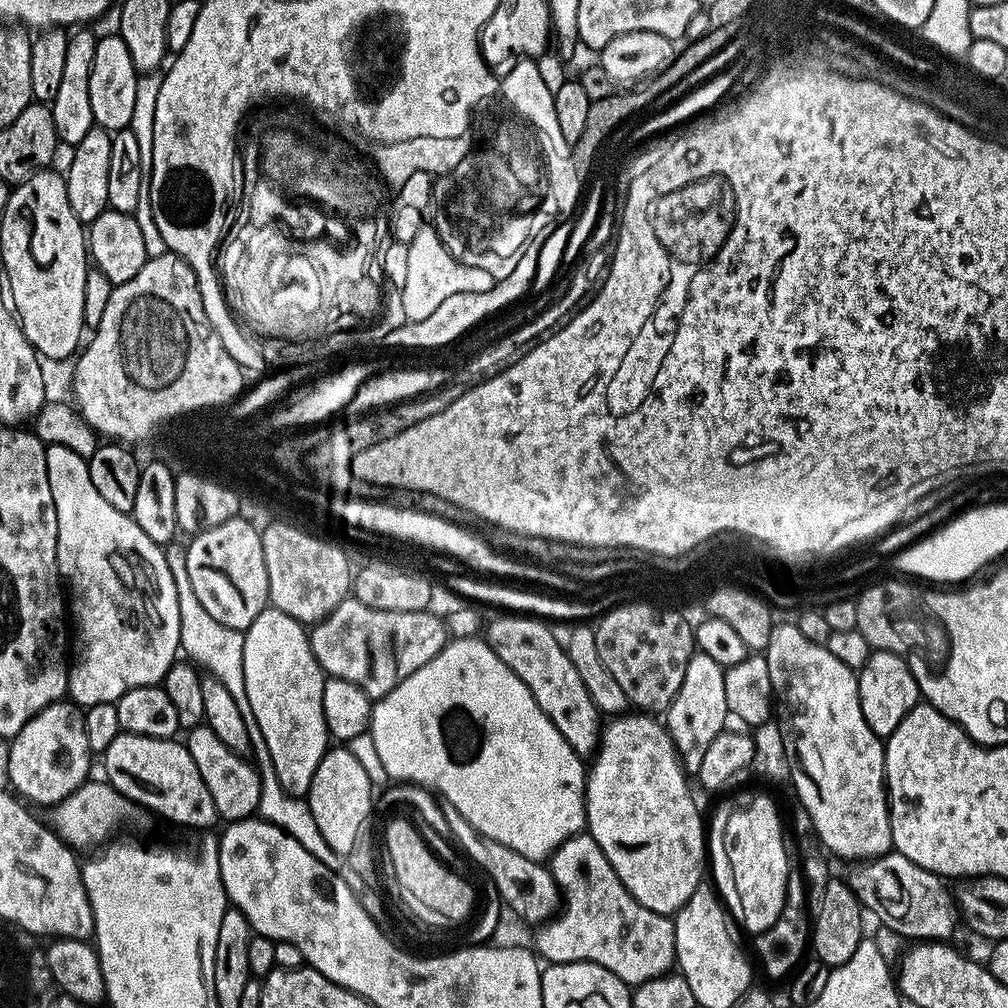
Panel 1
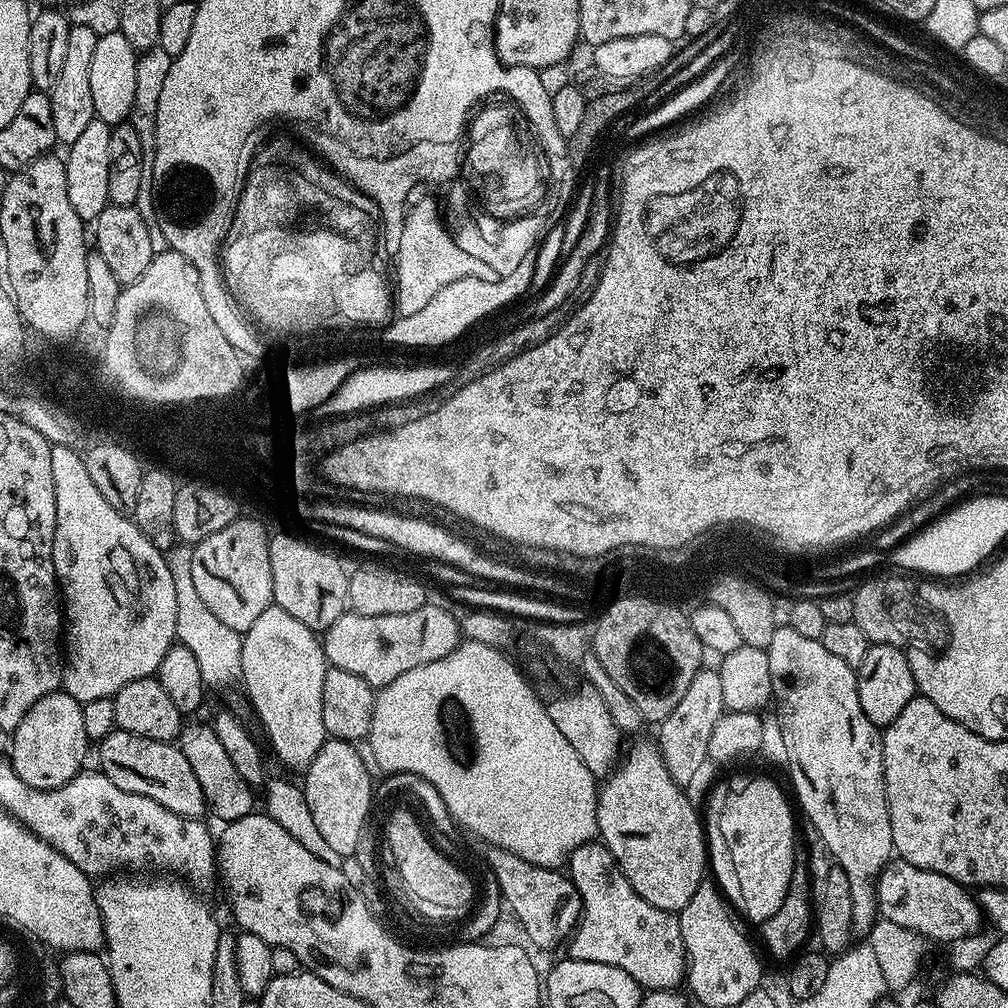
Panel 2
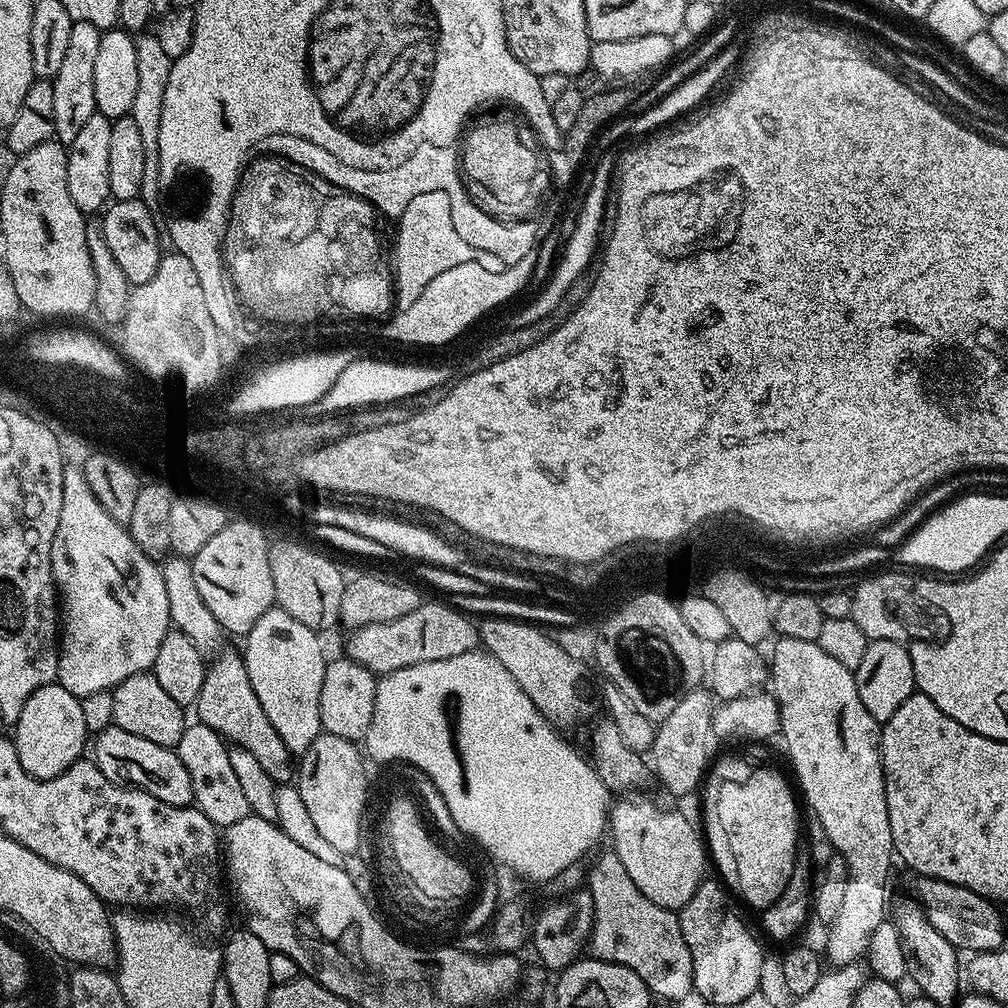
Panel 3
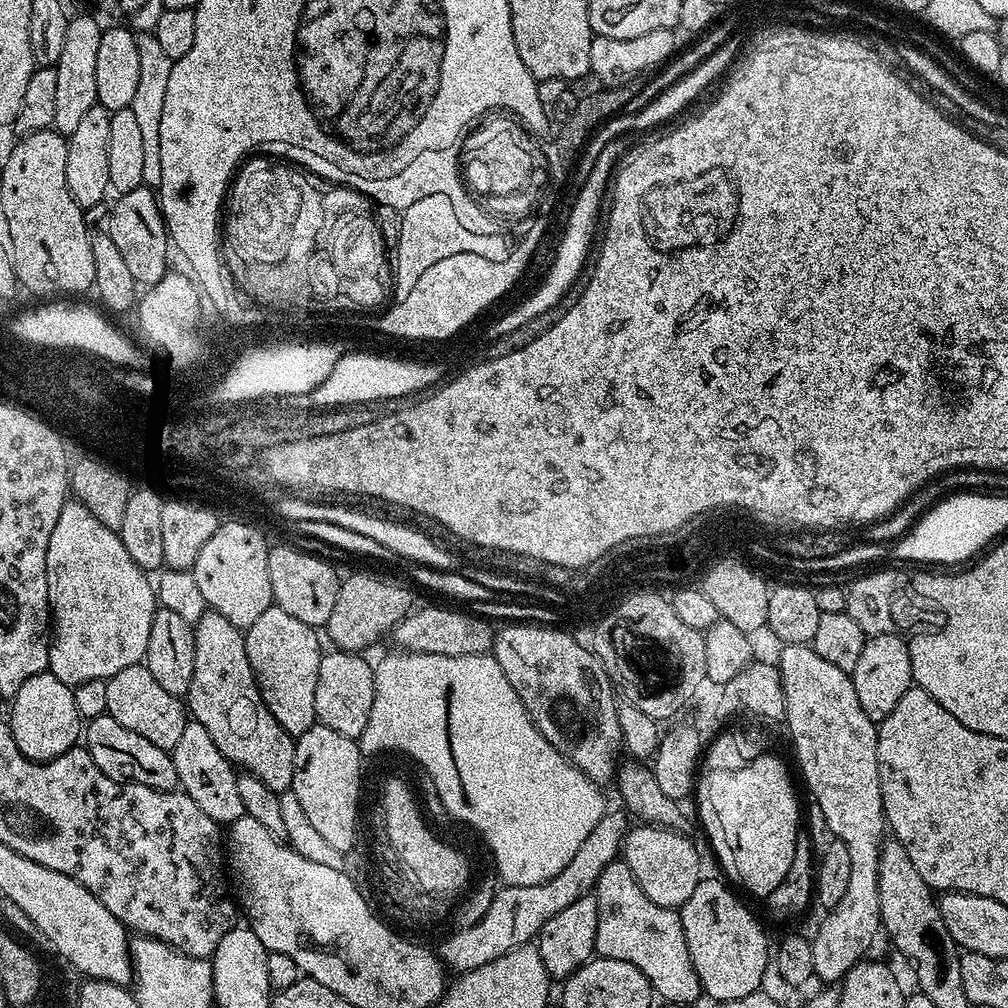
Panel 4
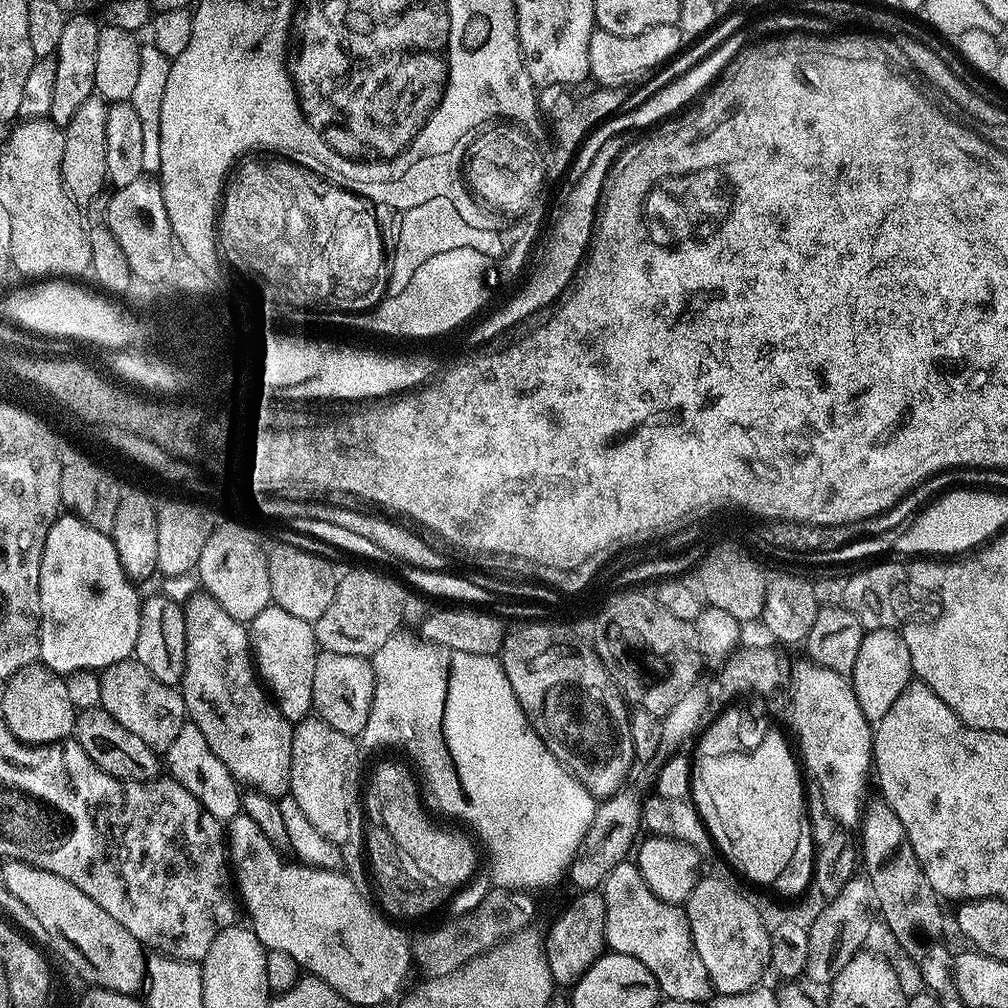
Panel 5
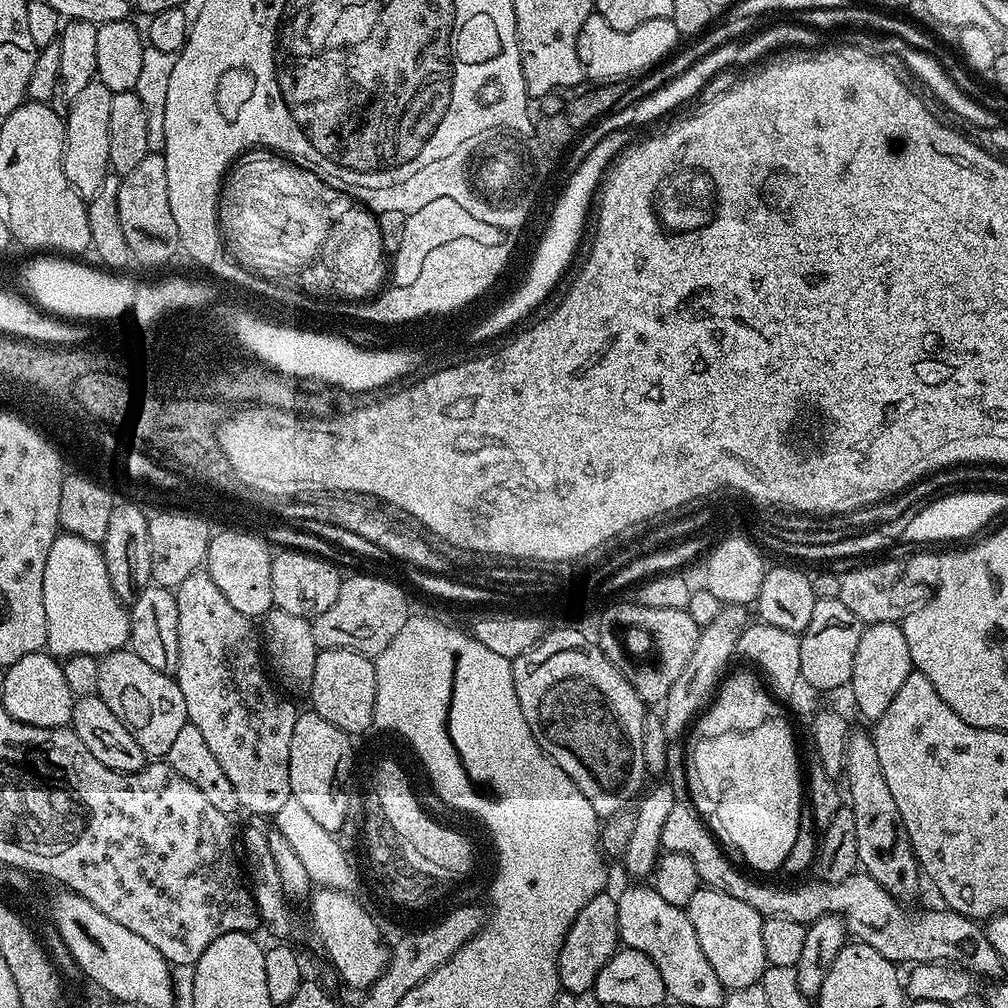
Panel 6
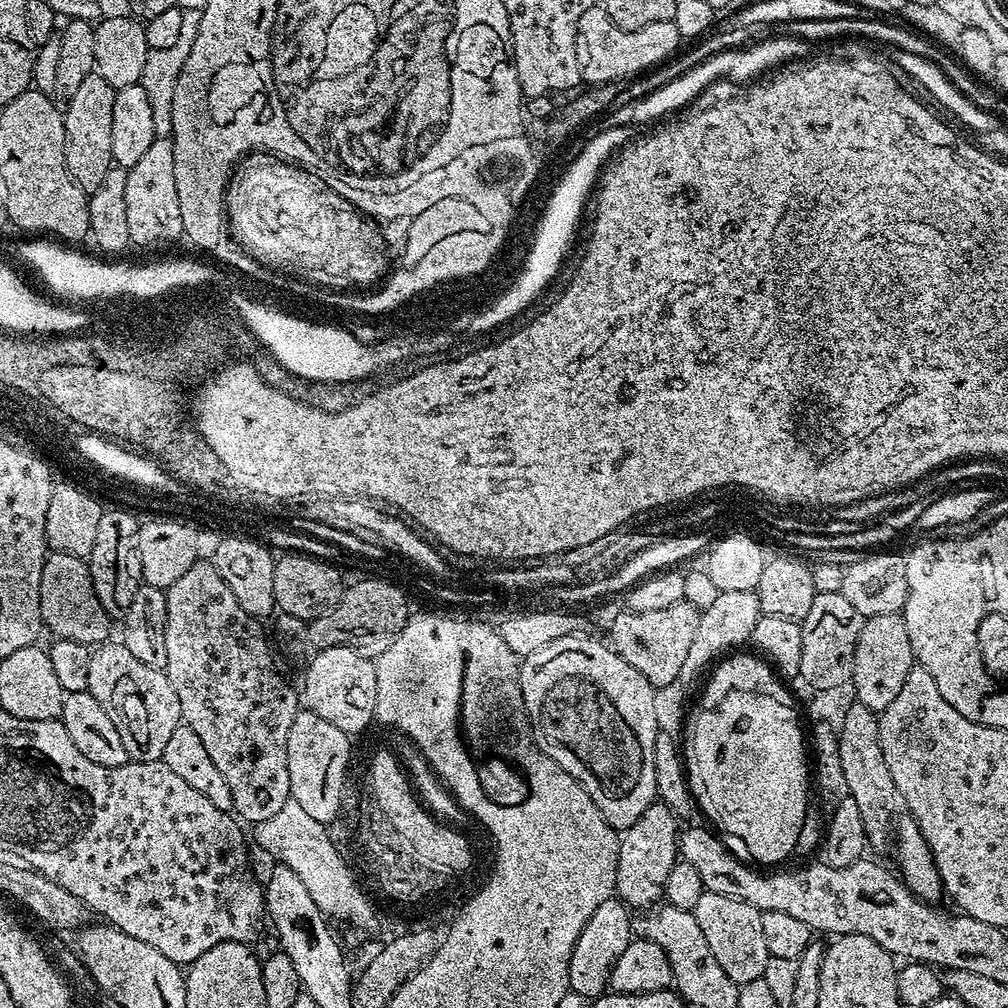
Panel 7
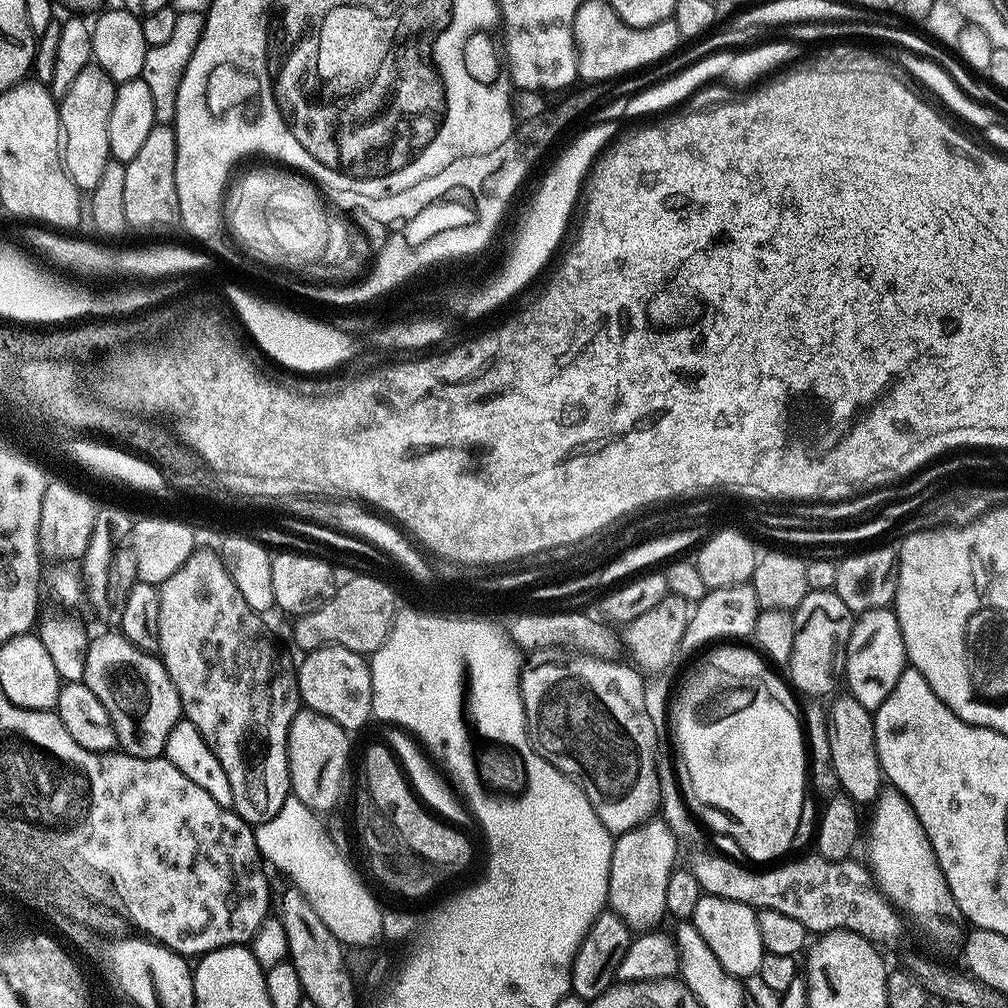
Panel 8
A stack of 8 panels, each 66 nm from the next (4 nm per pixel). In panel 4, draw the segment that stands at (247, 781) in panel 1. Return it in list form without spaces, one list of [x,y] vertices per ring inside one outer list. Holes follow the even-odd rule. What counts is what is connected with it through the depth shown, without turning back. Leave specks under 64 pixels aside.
[[[195,722],[185,723],[182,735],[178,738],[178,746],[170,749],[174,762],[174,770],[178,770],[178,785],[194,802],[198,802],[198,810],[206,814],[206,818],[214,818],[221,826],[231,826],[246,813],[242,806],[242,797],[238,794],[237,769],[214,746],[214,738],[206,731],[206,726]]]

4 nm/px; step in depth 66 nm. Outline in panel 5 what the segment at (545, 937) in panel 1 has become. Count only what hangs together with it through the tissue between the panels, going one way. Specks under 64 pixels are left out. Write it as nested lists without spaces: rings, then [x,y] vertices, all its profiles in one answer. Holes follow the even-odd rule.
[[[631,859],[622,861],[620,865],[610,871],[602,885],[602,895],[606,902],[607,912],[604,942],[611,951],[638,958],[642,962],[642,966],[646,966],[646,970],[650,970],[650,974],[654,974],[661,993],[669,1000],[698,1002],[703,1005],[713,999],[712,983],[706,974],[706,966],[702,966],[702,958],[698,958],[698,950],[694,946],[690,934],[690,922],[681,905],[671,904],[654,895],[650,886],[646,886],[646,878],[642,878],[639,868]]]

